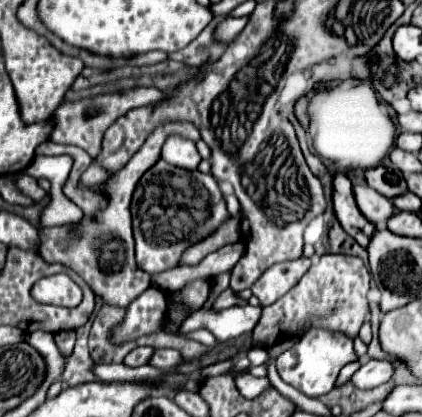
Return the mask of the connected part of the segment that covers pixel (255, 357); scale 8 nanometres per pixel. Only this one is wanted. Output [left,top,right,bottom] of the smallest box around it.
[247,348,275,367]

